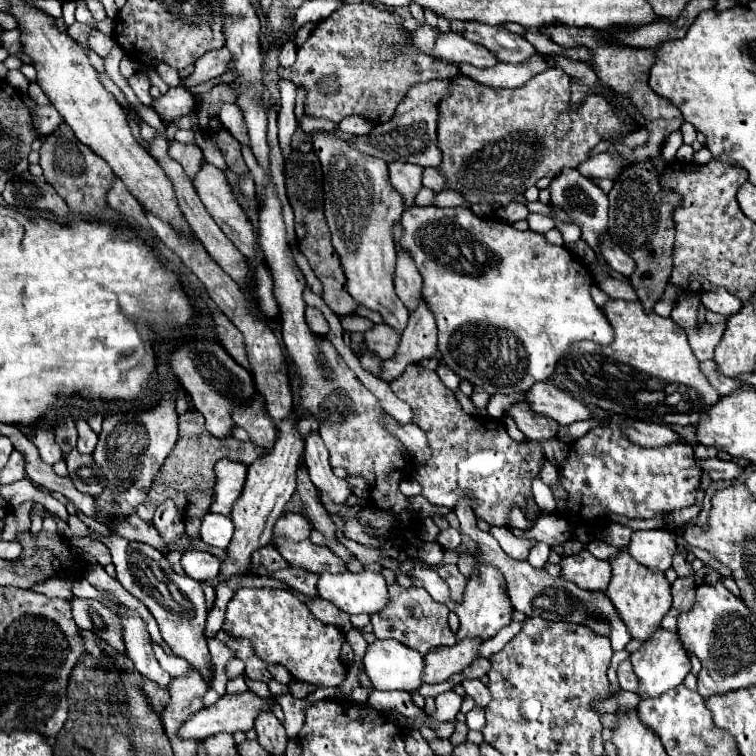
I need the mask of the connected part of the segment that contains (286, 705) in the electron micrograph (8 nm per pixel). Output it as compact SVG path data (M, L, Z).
M284 693L280 697L276 697L276 701L282 705L284 711L284 727L289 738L295 738L298 731L304 725L304 709L308 707L308 701L304 699L296 699L290 693Z

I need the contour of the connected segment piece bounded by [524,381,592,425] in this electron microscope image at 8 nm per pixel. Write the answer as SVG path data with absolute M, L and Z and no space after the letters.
M550 381L534 383L524 399L530 403L532 411L554 419L558 425L572 425L576 421L592 419L592 411L582 401Z

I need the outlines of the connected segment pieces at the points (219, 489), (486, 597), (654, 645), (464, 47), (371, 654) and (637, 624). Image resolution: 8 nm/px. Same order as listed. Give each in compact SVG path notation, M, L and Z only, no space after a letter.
M220 459L214 471L216 471L216 485L214 485L214 501L210 505L210 511L230 517L234 503L242 495L248 469L242 467L242 463Z
M474 553L476 557L476 563L478 563L478 573L474 573L468 581L468 587L466 587L466 595L464 595L464 601L462 603L455 603L453 601L447 602L445 605L450 611L453 611L458 615L460 619L460 629L456 633L456 639L462 641L464 637L482 637L482 639L490 639L494 637L502 627L510 625L512 623L512 603L510 603L510 597L506 595L504 591L504 585L506 585L506 579L502 575L502 571L498 567L494 567L492 563L484 561L480 557L480 553Z
M656 631L638 651L634 651L630 655L630 661L632 661L632 667L634 667L634 673L638 675L640 679L640 689L638 689L638 695L642 699L652 699L652 697L660 697L662 693L670 691L672 687L678 687L686 675L690 673L692 665L690 665L690 659L678 639L678 635L674 633L668 633L668 631Z
M456 31L442 33L436 39L432 51L434 51L436 59L448 61L448 63L470 63L474 67L492 67L498 63L486 47L470 43Z
M376 641L364 655L364 671L374 689L380 691L416 691L420 689L426 659L422 653L398 643Z
M626 547L618 549L618 555L610 559L610 565L612 565L612 581L606 589L606 595L618 607L618 615L626 619L626 625L632 631L630 633L632 639L648 639L648 635L654 633L656 625L660 625L662 617L672 607L672 593L666 575L662 571L654 573L652 569L634 561Z

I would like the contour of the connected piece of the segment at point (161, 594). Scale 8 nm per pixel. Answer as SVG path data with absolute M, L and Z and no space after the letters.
M118 537L114 539L114 543L106 543L106 547L112 553L112 563L116 565L118 573L116 579L122 583L122 587L128 589L136 599L140 599L150 609L150 613L160 625L162 639L170 645L174 655L192 663L200 671L200 675L208 681L212 671L210 671L210 651L204 635L208 611L204 605L202 585L190 579L188 575L178 575L166 561L166 557L146 543Z

